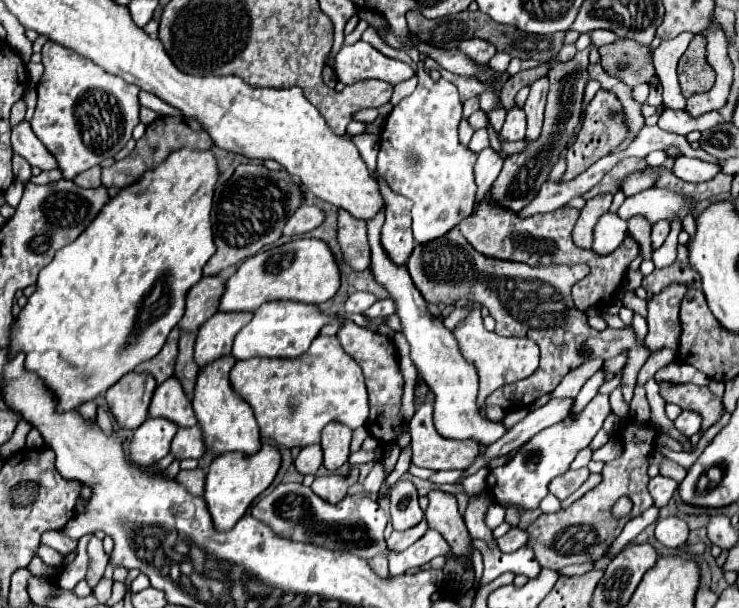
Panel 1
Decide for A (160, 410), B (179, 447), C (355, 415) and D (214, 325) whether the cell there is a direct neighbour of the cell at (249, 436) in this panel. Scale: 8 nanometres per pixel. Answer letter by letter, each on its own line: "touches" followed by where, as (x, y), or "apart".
A: touches (193, 412)
B: touches (201, 436)
C: touches (244, 401)
D: touches (214, 360)

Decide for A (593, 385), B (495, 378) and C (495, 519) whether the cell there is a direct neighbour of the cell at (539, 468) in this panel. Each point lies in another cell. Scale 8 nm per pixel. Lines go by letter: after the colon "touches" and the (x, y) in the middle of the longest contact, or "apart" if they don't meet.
A: touches (586, 405)
B: apart
C: touches (500, 504)

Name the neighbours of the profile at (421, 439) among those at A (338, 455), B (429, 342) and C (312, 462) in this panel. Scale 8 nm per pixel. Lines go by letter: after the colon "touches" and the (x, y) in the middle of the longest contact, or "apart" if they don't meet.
A: apart
B: touches (435, 427)
C: apart

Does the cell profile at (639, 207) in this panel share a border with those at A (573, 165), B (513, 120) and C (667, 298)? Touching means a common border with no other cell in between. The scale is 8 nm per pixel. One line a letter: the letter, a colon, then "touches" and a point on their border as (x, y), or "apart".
A: apart
B: apart
C: apart

